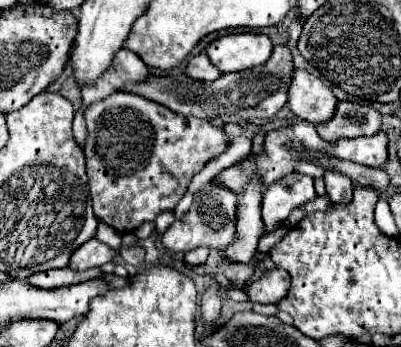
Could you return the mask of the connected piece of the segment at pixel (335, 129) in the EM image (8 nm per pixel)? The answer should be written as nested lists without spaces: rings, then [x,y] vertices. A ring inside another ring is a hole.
[[[337,102],[331,122],[317,126],[317,132],[327,142],[341,138],[373,136],[381,130],[381,114],[377,108],[355,102]]]

